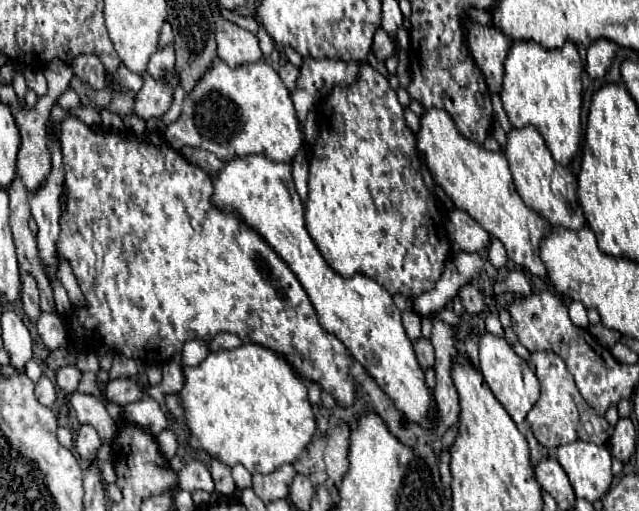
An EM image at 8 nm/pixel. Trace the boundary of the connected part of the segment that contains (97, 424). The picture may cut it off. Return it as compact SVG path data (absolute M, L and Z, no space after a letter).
M75 391L71 395L71 405L77 413L79 423L89 423L97 429L99 437L103 443L111 443L115 439L117 433L117 425L113 423L113 419L109 417L105 405L101 401L97 401L91 395L83 395L79 391Z

